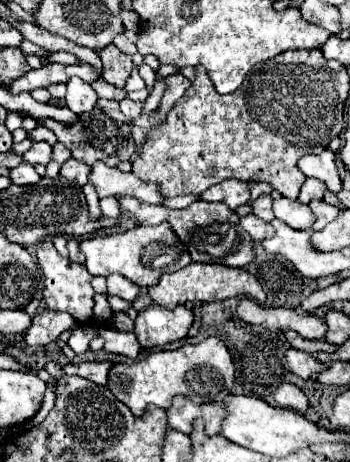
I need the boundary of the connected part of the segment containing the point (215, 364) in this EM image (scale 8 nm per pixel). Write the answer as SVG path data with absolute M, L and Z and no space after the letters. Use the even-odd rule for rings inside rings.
M206 337L196 345L182 345L174 351L152 351L146 359L120 363L110 369L108 389L130 407L134 415L142 415L148 405L168 409L174 395L186 395L194 403L224 401L234 383L234 363L226 345L218 337Z

